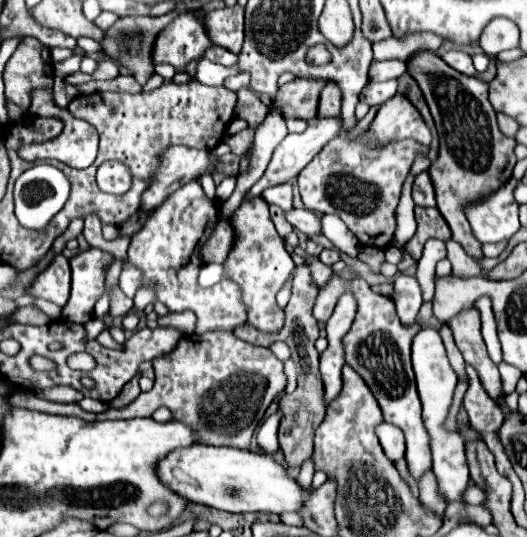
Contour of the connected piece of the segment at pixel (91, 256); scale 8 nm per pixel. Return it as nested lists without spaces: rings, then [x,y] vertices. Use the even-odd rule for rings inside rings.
[[[90,248],[70,258],[72,292],[68,304],[62,308],[62,318],[78,324],[86,324],[92,318],[94,304],[104,294],[102,268],[108,262],[112,262],[112,256],[98,248]]]

